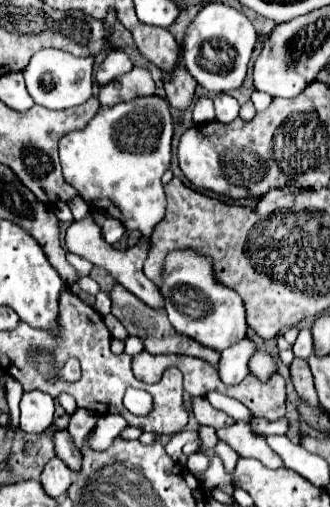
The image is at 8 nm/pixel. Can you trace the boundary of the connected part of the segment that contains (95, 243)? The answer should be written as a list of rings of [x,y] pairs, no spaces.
[[[85,216],[83,220],[79,222],[71,222],[71,226],[67,228],[67,234],[65,234],[65,244],[67,244],[67,250],[89,260],[91,264],[95,266],[101,266],[105,268],[121,286],[125,286],[131,294],[135,294],[139,300],[143,300],[147,306],[155,308],[155,310],[161,310],[163,308],[163,298],[159,294],[159,288],[143,274],[143,262],[147,258],[147,252],[149,252],[149,244],[143,244],[143,242],[137,242],[133,248],[129,250],[117,250],[113,248],[111,244],[107,244],[103,240],[103,234],[101,234],[101,228],[99,224],[91,218],[91,216]]]

